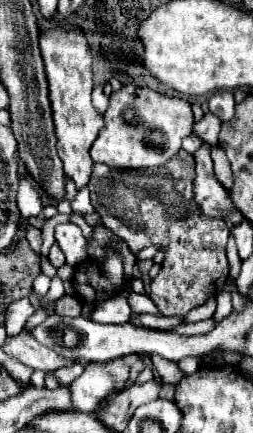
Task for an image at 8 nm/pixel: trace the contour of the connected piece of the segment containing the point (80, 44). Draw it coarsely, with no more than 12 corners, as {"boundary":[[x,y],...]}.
{"boundary":[[82,30],[40,36],[64,174],[90,180],[104,128]]}

